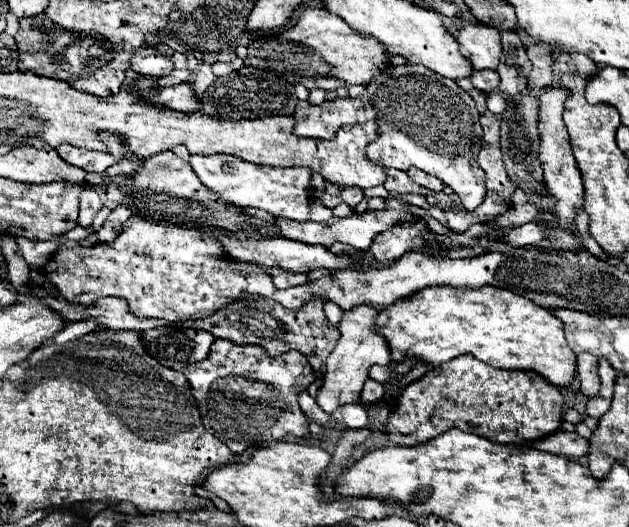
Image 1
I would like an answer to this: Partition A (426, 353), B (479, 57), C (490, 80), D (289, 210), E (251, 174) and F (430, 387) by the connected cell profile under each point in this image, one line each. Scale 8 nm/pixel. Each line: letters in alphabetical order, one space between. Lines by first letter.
A
B
C
D E
F

